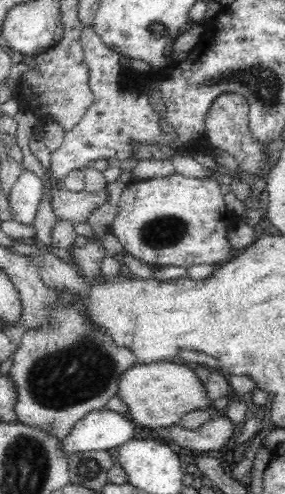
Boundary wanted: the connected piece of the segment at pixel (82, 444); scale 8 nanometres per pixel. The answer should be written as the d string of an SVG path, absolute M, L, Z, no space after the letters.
M104 407L77 421L72 431L61 439L61 448L68 458L82 451L108 451L131 440L136 431L138 427L132 419Z

